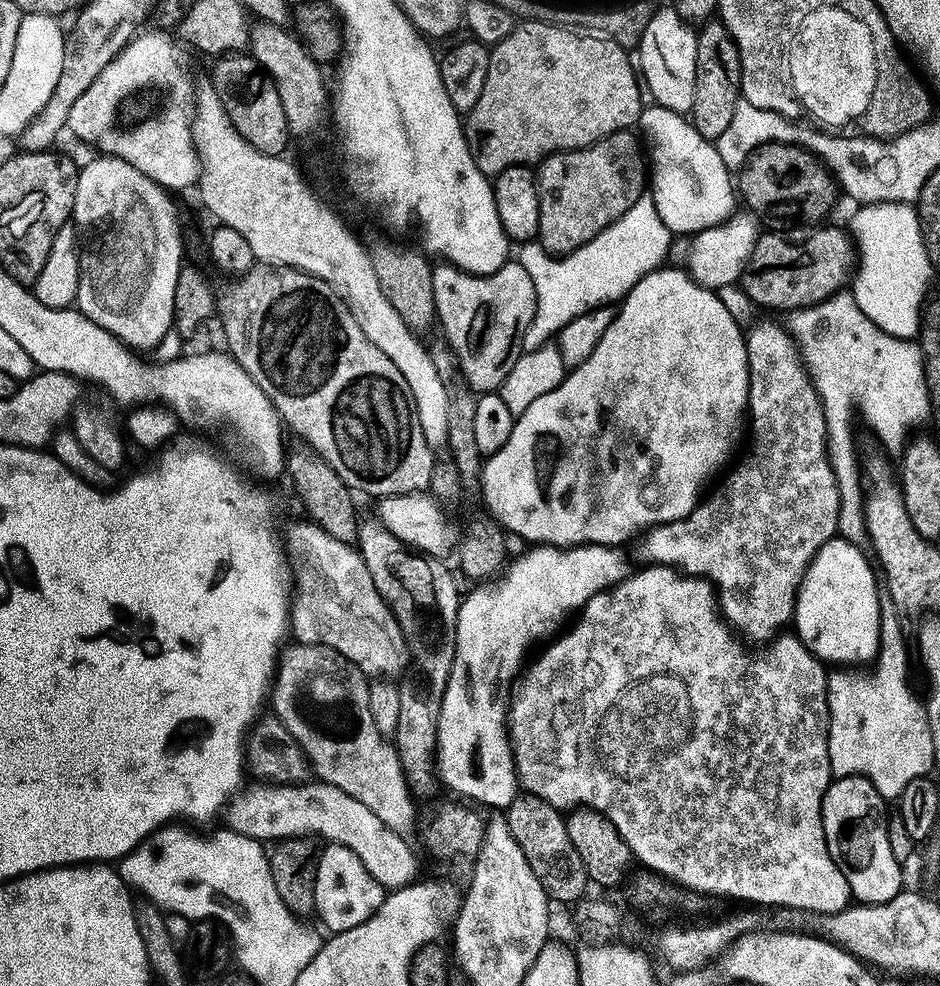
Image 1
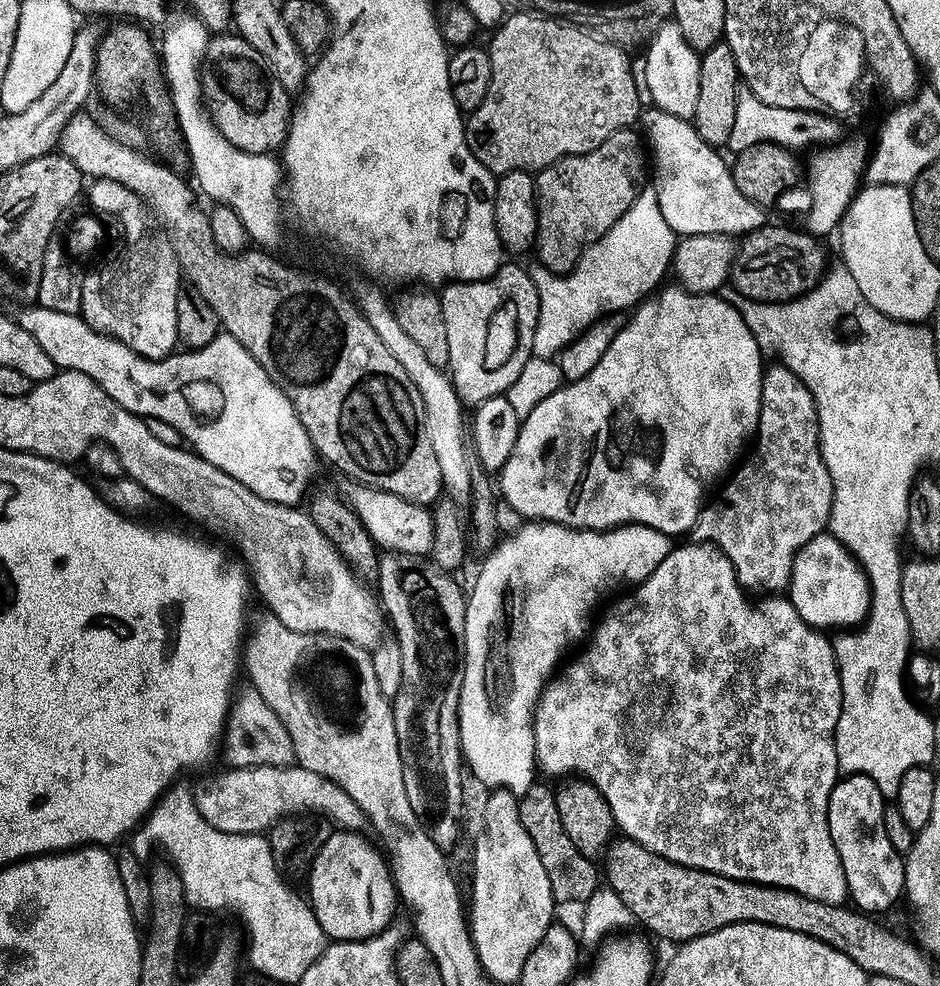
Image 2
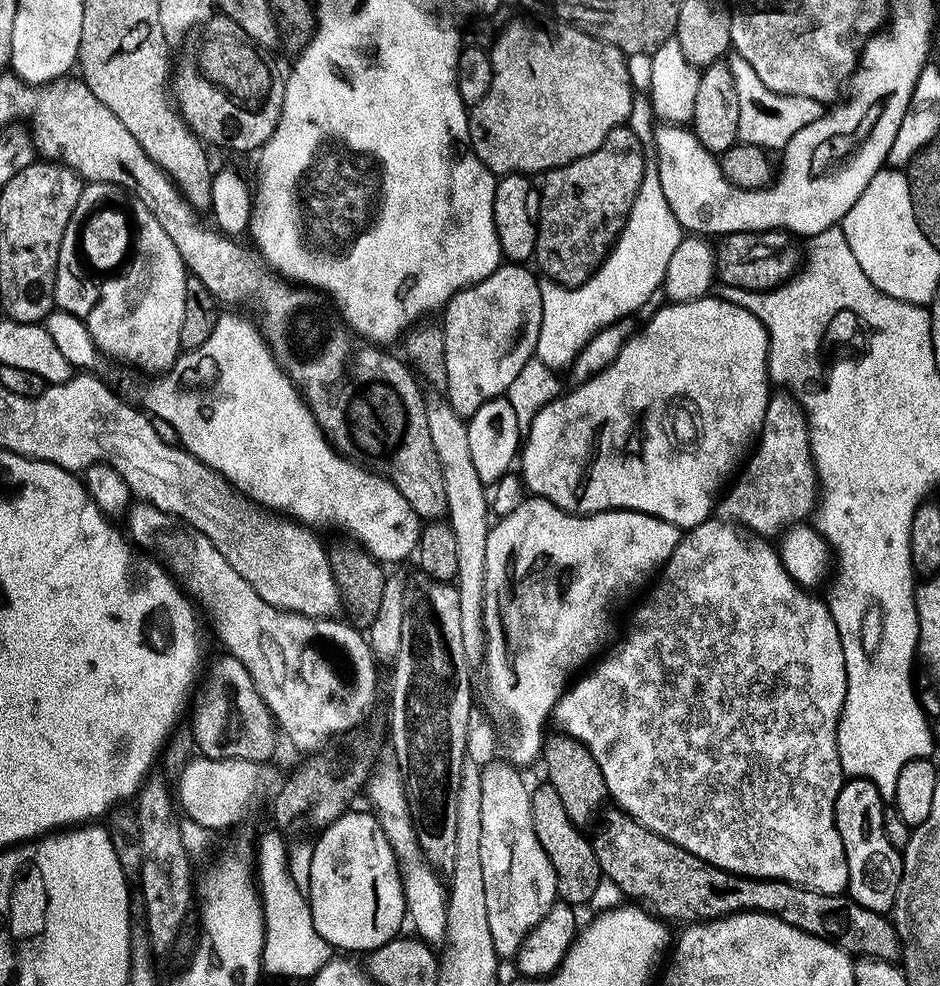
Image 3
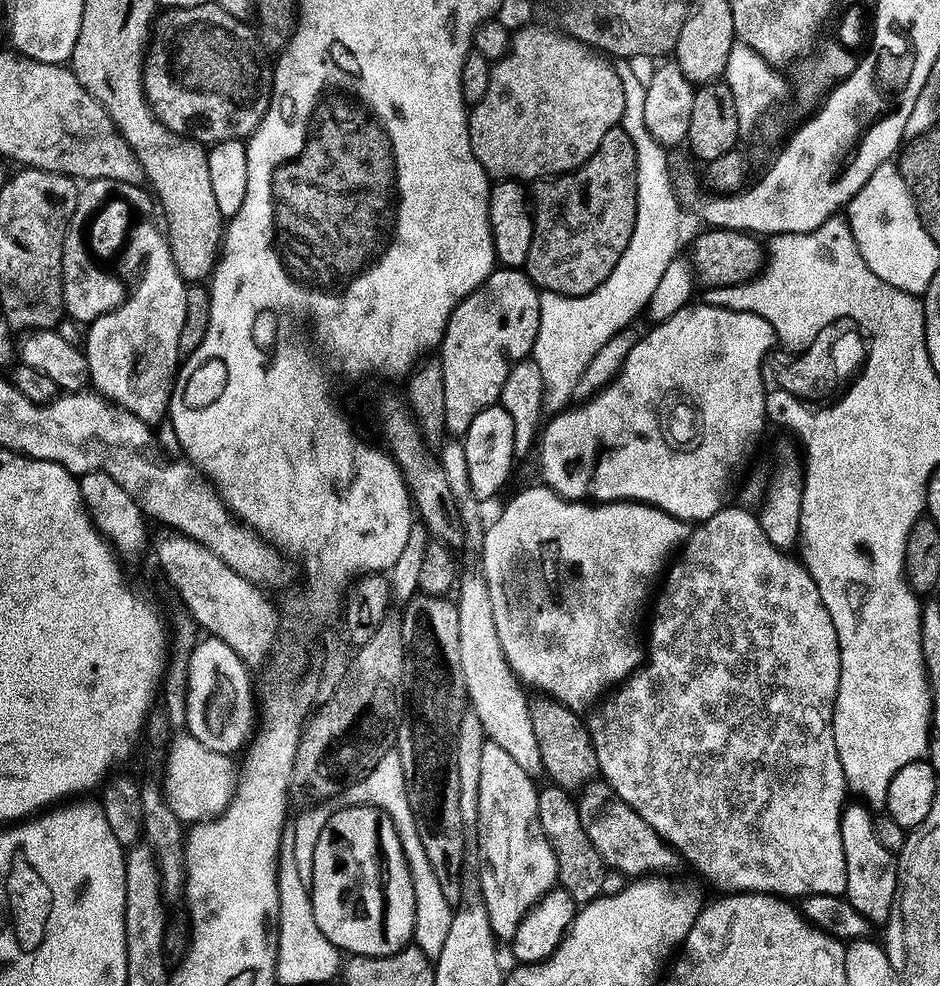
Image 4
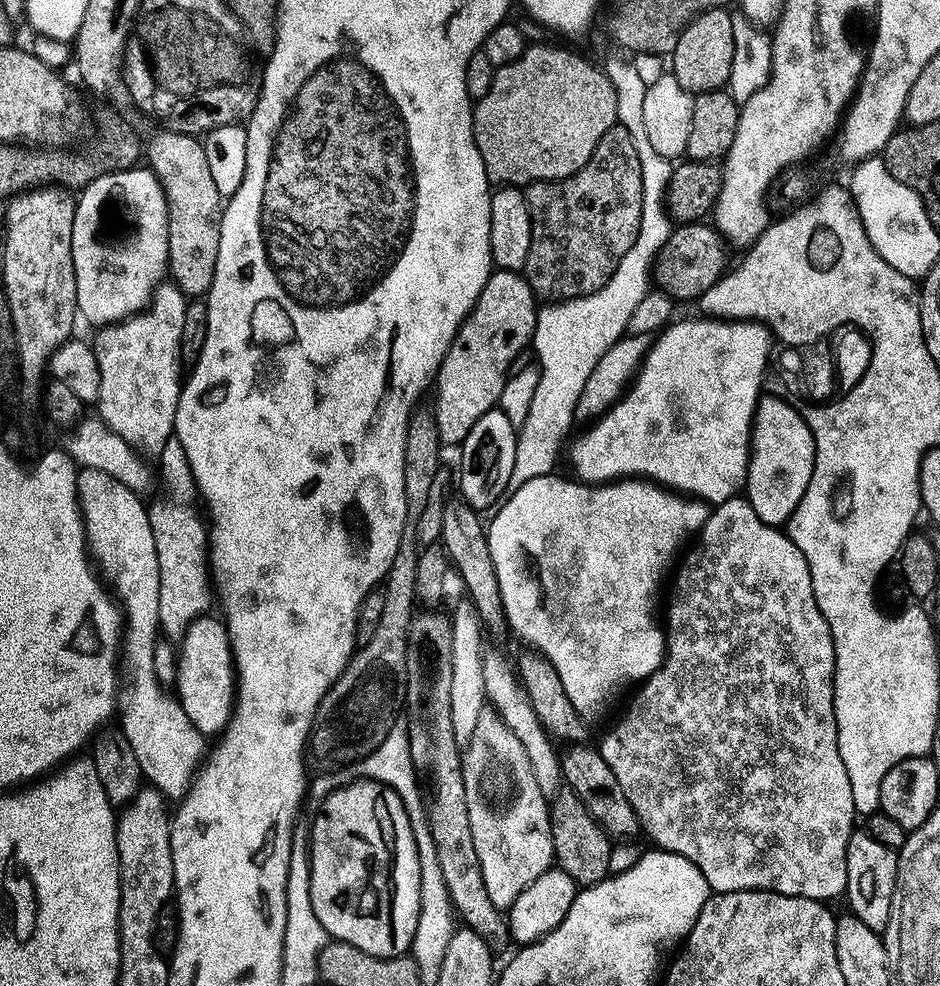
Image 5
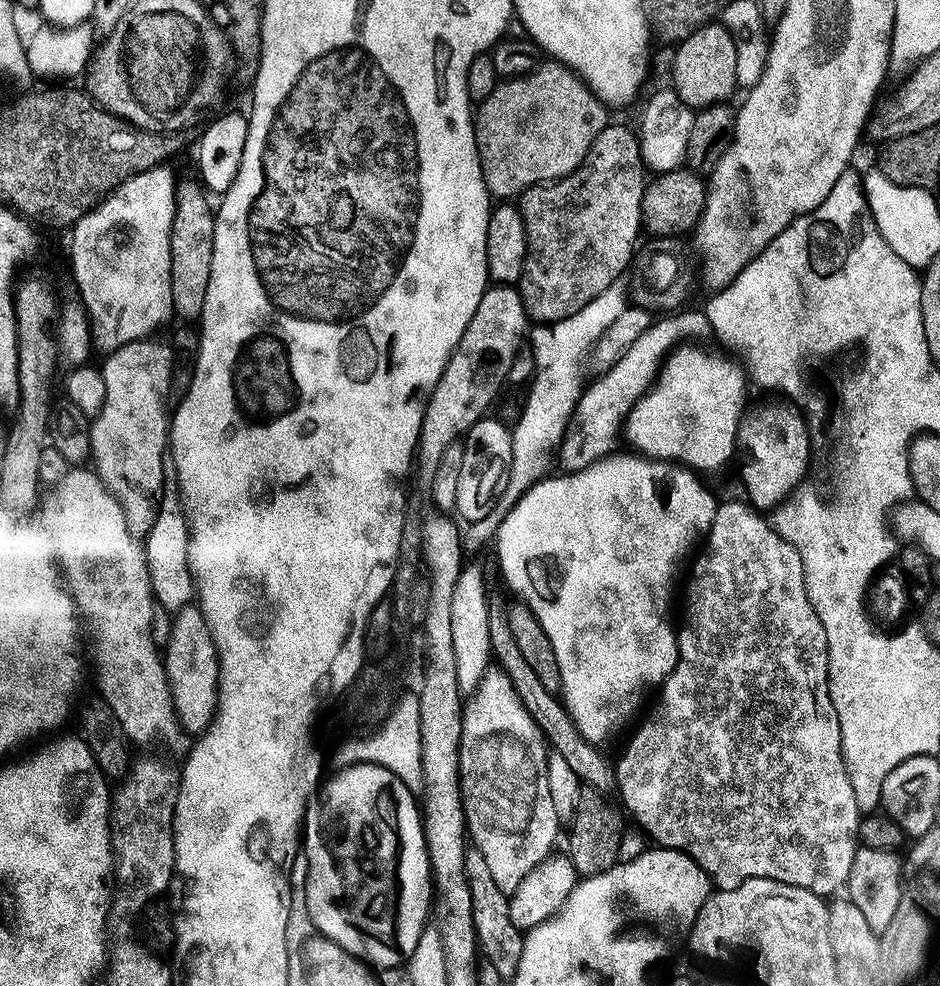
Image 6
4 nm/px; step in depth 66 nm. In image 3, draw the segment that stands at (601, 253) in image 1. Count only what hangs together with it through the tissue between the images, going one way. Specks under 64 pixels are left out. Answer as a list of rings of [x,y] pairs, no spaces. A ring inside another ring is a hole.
[[[655,166],[645,167],[644,177],[642,178],[642,186],[638,190],[638,198],[634,198],[634,206],[630,210],[628,215],[628,221],[624,223],[624,229],[620,231],[620,237],[617,238],[616,243],[612,245],[612,249],[608,251],[607,256],[605,256],[603,262],[601,262],[600,267],[593,272],[592,277],[584,284],[579,284],[577,288],[564,288],[561,284],[555,284],[552,280],[547,278],[540,280],[540,293],[542,294],[542,326],[538,330],[538,342],[536,343],[536,355],[535,359],[540,360],[553,370],[559,370],[559,368],[567,369],[572,363],[574,363],[576,355],[587,345],[588,342],[599,331],[610,326],[612,323],[618,322],[624,316],[632,316],[636,314],[636,311],[651,298],[655,292],[664,283],[664,275],[666,274],[666,266],[670,266],[670,258],[674,255],[674,250],[678,250],[680,241],[682,239],[682,229],[678,218],[674,218],[674,212],[670,210],[670,206],[666,202],[666,194],[662,194],[662,182],[658,182],[658,170]]]

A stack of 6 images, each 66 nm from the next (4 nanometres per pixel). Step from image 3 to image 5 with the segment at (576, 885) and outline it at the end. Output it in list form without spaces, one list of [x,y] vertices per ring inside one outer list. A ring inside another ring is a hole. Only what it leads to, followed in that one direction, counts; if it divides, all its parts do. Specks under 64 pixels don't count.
[[[560,794],[551,801],[552,847],[554,860],[572,875],[577,885],[596,884],[609,875],[610,854],[614,844],[610,836],[588,812],[587,806],[575,794]]]

